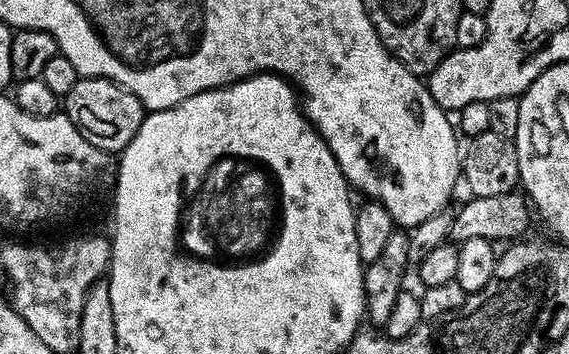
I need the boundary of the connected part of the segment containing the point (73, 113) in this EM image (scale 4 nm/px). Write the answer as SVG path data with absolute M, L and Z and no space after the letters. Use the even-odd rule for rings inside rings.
M78 77L75 88L71 88L71 92L67 92L63 96L63 113L69 117L71 124L75 124L75 128L79 128L79 132L95 148L120 152L125 149L127 144L131 144L135 132L139 132L139 124L143 124L147 111L144 102L140 102L134 94L127 92L127 88L120 86L112 78Z

